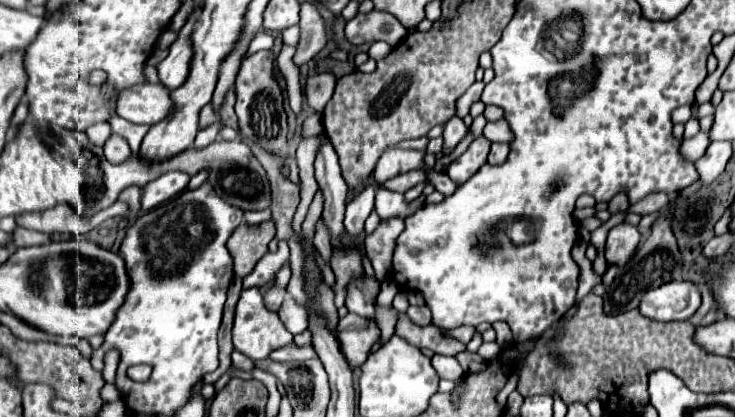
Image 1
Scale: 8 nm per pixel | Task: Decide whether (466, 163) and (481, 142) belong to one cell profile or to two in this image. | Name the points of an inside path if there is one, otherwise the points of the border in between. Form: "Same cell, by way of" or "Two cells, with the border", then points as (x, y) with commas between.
Same cell, by way of (467, 164), (481, 157)

